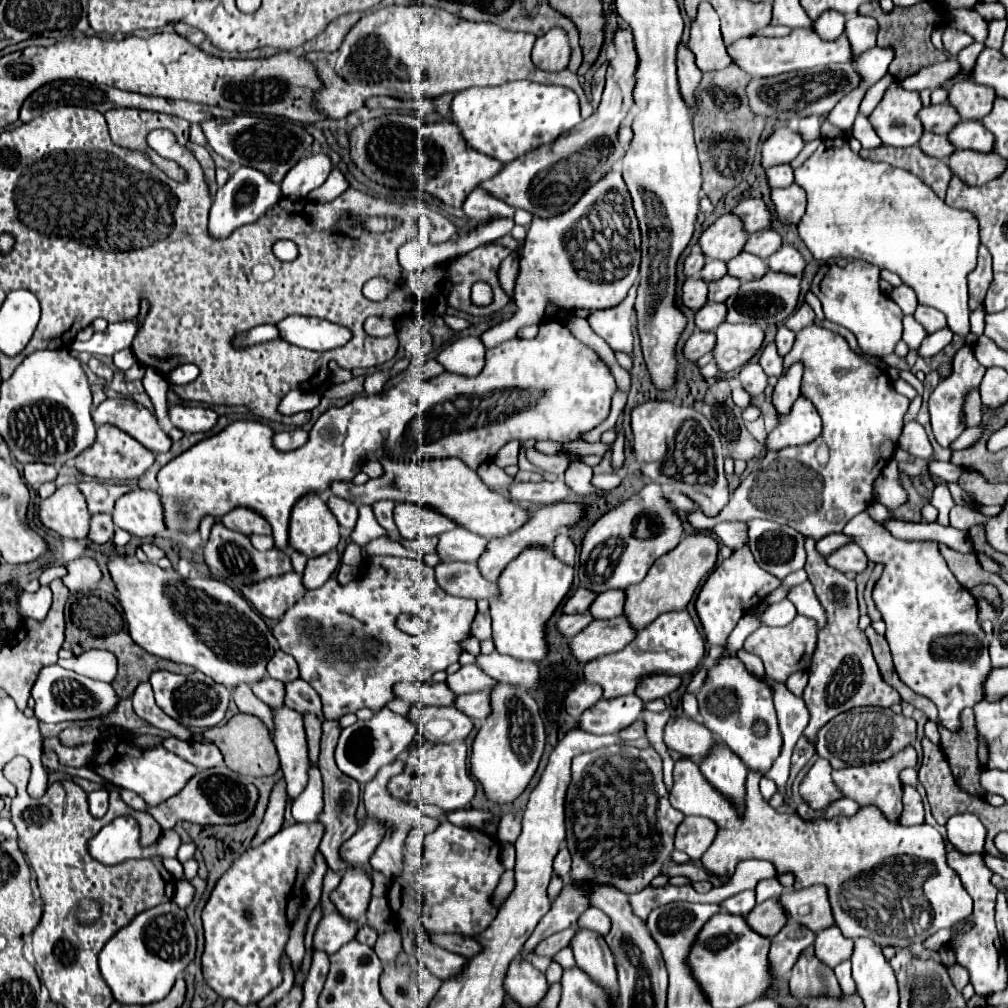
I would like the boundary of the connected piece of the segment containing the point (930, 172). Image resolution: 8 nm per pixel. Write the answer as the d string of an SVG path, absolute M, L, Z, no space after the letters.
M880 145L876 149L862 149L860 155L870 161L884 161L888 165L906 169L920 177L940 199L944 199L948 181L950 181L950 167L946 159L936 159L926 155L920 147L904 147L896 149L890 145Z

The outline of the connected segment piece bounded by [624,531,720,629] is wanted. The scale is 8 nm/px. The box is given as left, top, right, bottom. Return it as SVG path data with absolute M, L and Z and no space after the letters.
M692 531L680 541L676 549L668 551L664 557L658 557L642 583L626 587L624 615L628 617L628 621L632 621L632 627L644 629L662 613L686 609L702 579L714 569L718 551L720 551L720 541L716 537L712 537L706 531Z

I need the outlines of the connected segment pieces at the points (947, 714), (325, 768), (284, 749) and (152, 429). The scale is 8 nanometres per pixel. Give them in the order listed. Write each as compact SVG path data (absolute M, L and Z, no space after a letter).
M860 513L848 521L844 533L856 537L856 543L864 549L870 561L884 563L884 573L874 587L874 601L886 621L886 639L894 657L894 667L900 679L916 693L926 695L938 707L940 725L952 733L960 731L960 713L966 707L974 707L984 699L984 681L992 671L988 655L988 639L976 617L976 599L964 589L950 573L944 557L938 551L938 543L932 541L902 541L888 529L880 529L868 513Z
M324 721L322 723L322 737L320 737L320 757L318 757L318 769L322 773L322 783L324 783L324 809L318 815L318 821L326 827L326 835L320 843L320 851L326 857L326 863L332 871L344 873L346 861L340 857L340 847L344 841L348 841L356 833L356 807L358 807L358 783L352 781L350 777L344 777L340 769L336 769L334 763L334 747L336 747L336 737L340 735L338 721Z
M278 707L272 709L274 729L272 729L272 741L278 749L284 779L286 779L286 791L294 799L304 791L304 785L308 781L308 749L306 749L306 737L304 737L304 725L302 715L290 707Z
M106 399L92 413L92 419L96 425L116 425L152 453L168 451L172 445L172 439L160 429L156 417L132 399Z

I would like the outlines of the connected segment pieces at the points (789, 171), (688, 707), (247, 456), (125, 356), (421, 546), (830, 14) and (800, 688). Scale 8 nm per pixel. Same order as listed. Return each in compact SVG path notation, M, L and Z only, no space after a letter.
M782 163L782 165L774 165L768 169L768 183L770 187L786 187L794 183L794 169L790 167L790 163Z
M684 695L684 713L690 717L690 719L698 719L698 701L694 695Z
M550 319L540 323L540 331L534 339L510 339L510 341L504 341L502 345L498 347L492 347L486 351L486 367L482 369L482 373L478 377L464 377L464 375L454 375L454 373L442 373L438 377L432 377L432 379L412 379L412 381L400 381L396 383L394 387L390 387L386 393L378 393L378 395L368 395L368 397L356 397L354 401L350 401L348 405L344 407L332 407L328 409L326 413L320 415L320 419L314 423L314 427L310 429L310 439L294 449L294 451L278 451L278 449L272 449L272 437L274 430L265 422L261 420L252 419L250 421L236 421L232 423L230 427L226 427L222 433L210 437L210 439L204 439L200 443L196 443L194 447L190 447L188 451L184 451L182 455L178 455L176 459L172 459L168 465L164 465L158 473L158 485L160 485L160 497L162 497L162 507L164 507L164 525L166 525L166 531L168 533L194 533L198 531L198 525L202 521L202 517L206 515L212 515L212 517L222 517L226 515L228 511L236 509L236 507L246 507L246 509L252 509L256 511L258 515L262 515L272 531L274 531L274 541L276 541L276 547L278 549L284 549L288 545L288 521L290 521L290 511L294 507L294 503L308 495L308 493L324 493L324 491L330 491L330 485L334 481L352 481L360 471L362 471L362 465L366 461L380 461L382 457L388 457L388 459L398 459L398 461L404 461L404 457L408 457L410 461L414 463L422 463L422 461L428 461L428 459L446 459L446 457L456 457L460 461L464 461L470 469L478 469L478 465L482 463L490 463L496 455L496 451L512 441L512 439L552 439L552 441L560 441L560 443L570 443L570 441L576 441L582 437L582 433L594 429L598 423L602 423L608 413L610 413L610 403L612 403L612 395L616 393L616 381L614 381L614 375L610 371L610 367L596 355L594 349L586 347L584 343L578 343L576 337L570 333L568 329L561 329L560 326L565 326L563 322L556 319Z
M130 349L118 351L118 353L114 355L114 365L116 365L116 369L120 369L120 371L130 369L134 363L136 363L136 359L132 357L132 351L130 351Z
M398 537L398 541L420 553L436 553L436 545L438 545L438 537L420 537L420 541L404 541L402 537Z
M828 9L814 21L814 29L826 41L834 41L836 37L840 37L844 33L844 23L846 23L846 19L844 19L844 15L840 11Z
M792 673L792 675L788 677L788 681L786 681L786 687L788 687L788 691L792 691L796 697L802 697L806 683L808 683L808 675L806 675L806 673Z

